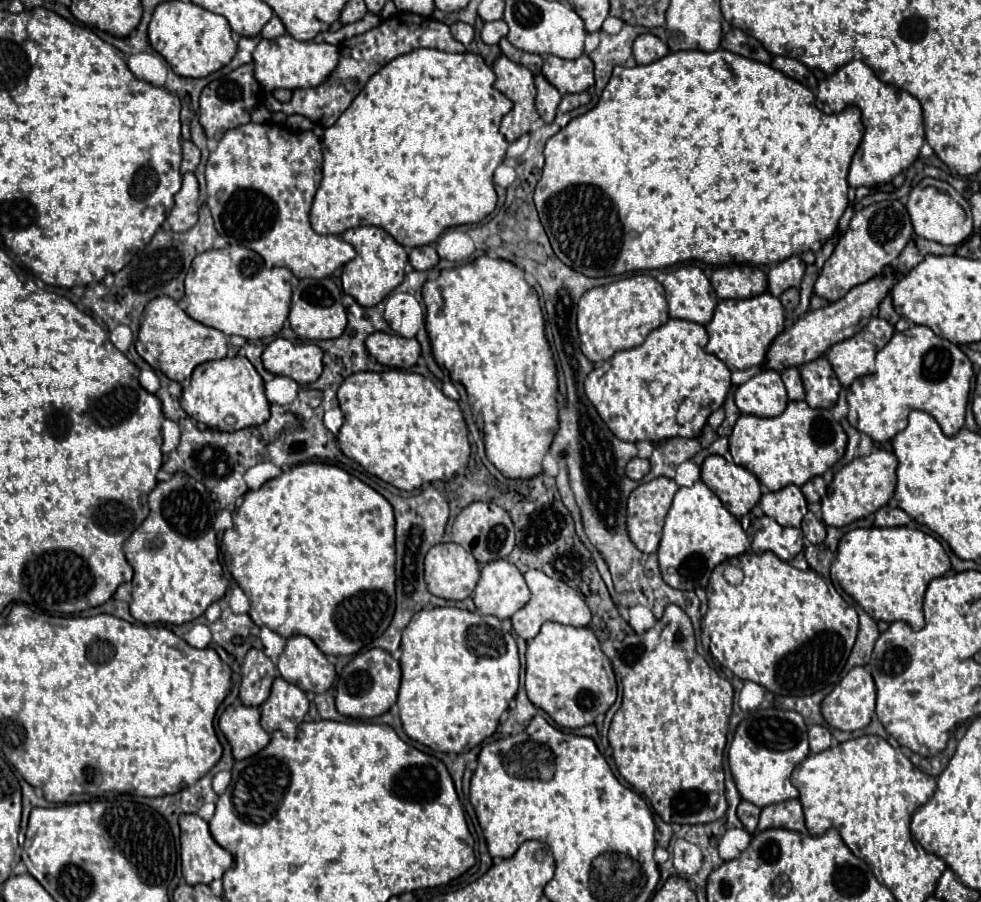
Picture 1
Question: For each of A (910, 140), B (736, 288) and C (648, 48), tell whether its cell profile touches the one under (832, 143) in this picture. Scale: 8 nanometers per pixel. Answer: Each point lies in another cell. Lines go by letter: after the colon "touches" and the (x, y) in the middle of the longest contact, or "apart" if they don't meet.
A: touches (839, 112)
B: touches (741, 264)
C: touches (652, 62)

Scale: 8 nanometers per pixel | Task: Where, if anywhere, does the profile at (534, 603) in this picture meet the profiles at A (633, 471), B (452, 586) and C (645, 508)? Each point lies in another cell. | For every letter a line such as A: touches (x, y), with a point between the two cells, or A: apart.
A: apart
B: apart
C: apart

